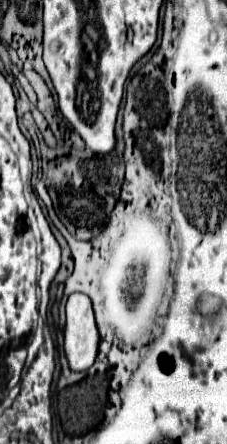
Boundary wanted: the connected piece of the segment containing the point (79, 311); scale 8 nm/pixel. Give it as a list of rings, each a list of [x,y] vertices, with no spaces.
[[[72,293],[66,301],[64,351],[72,371],[92,367],[100,347],[100,333],[92,309],[92,301],[84,293]]]

